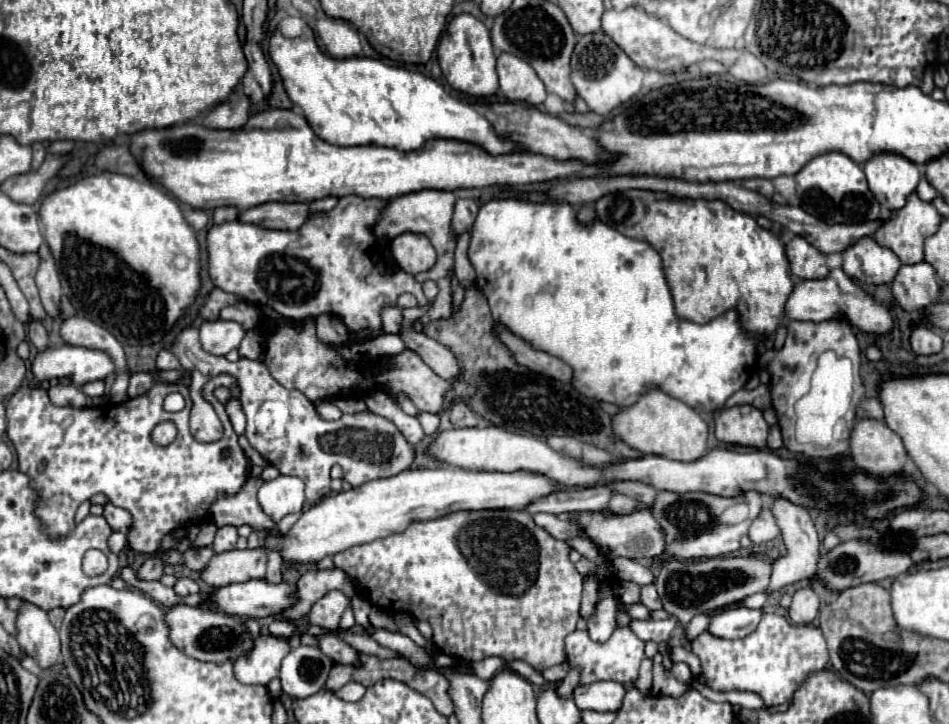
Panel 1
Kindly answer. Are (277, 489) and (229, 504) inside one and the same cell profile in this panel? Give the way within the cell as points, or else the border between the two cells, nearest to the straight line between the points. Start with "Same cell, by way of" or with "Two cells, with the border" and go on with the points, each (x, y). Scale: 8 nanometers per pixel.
Two cells, with the border (264, 482), (261, 485), (261, 487), (258, 488), (257, 499), (259, 505), (261, 506), (261, 509), (263, 510), (263, 513), (266, 513), (276, 524)

